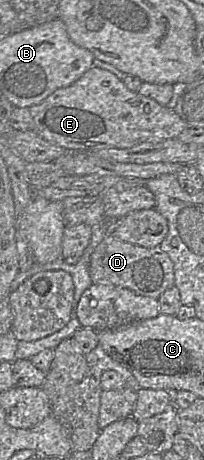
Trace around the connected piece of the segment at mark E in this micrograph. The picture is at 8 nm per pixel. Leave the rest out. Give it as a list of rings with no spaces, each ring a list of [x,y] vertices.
[[[94,66],[71,85],[55,90],[29,109],[33,131],[68,151],[129,148],[145,141],[177,138],[188,128],[174,110],[129,90],[115,74]]]

